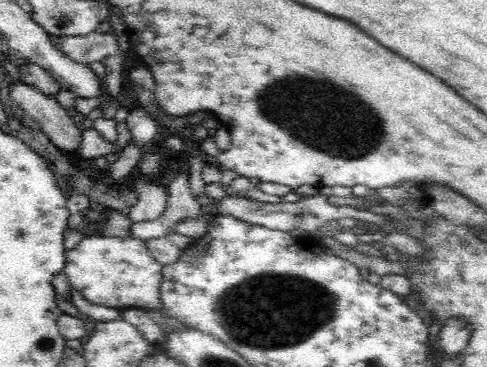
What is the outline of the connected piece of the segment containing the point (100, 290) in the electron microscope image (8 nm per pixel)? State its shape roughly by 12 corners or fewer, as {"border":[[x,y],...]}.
{"border":[[88,236],[64,274],[92,304],[159,310],[163,266],[136,238]]}

